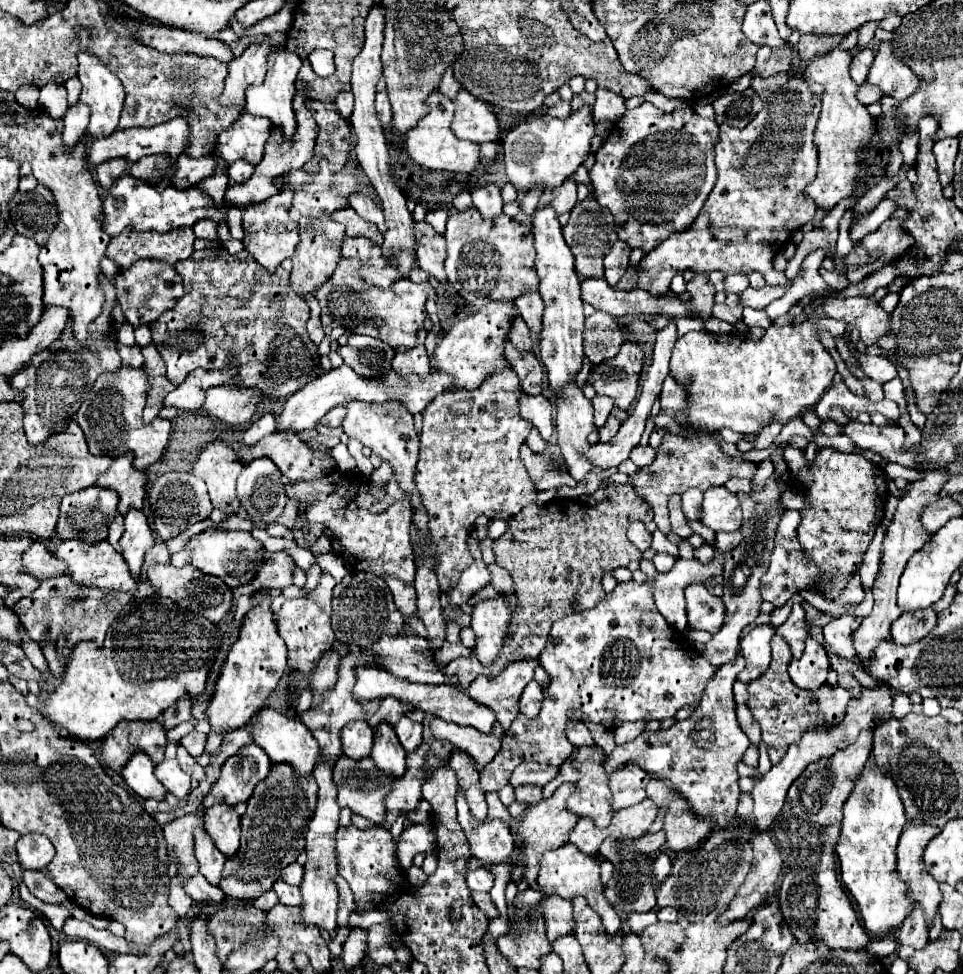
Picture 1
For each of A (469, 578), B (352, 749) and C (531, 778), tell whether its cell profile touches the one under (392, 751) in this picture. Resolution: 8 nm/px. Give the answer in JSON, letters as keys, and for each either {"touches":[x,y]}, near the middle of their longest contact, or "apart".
{"A":"apart","B":{"touches":[373,741]},"C":"apart"}

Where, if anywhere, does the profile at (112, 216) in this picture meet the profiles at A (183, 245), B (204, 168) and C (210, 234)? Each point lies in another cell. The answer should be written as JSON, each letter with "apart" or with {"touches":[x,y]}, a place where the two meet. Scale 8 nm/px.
{"A":{"touches":[150,230]},"B":{"touches":[181,188]},"C":{"touches":[206,219]}}

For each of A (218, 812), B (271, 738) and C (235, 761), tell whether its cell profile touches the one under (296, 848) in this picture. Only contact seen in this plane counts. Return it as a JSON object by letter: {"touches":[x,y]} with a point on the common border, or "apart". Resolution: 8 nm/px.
{"A":{"touches":[235,853]},"B":{"touches":[293,768]},"C":{"touches":[258,782]}}

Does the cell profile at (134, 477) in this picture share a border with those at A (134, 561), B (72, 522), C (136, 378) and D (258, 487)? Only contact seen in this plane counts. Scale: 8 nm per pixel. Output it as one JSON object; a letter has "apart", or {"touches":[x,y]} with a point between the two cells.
{"A":{"touches":[130,509]},"B":{"touches":[115,492]},"C":{"touches":[133,459]},"D":"apart"}

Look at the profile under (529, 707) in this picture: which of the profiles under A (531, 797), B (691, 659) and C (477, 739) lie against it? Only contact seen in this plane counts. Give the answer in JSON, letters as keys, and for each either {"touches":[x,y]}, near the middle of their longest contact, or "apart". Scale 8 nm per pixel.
{"A":"apart","B":{"touches":[539,711]},"C":"apart"}

